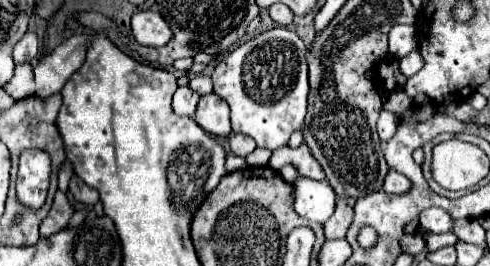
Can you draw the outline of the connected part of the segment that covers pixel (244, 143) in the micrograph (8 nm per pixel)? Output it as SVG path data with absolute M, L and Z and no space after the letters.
M231 134L229 136L229 144L231 144L231 150L237 154L237 156L247 156L251 154L257 146L255 146L255 140L245 136L245 134Z

